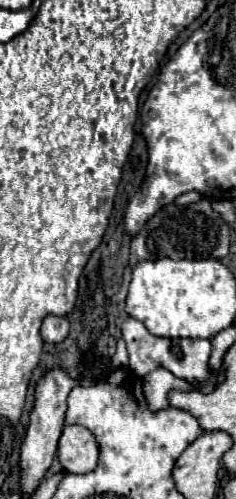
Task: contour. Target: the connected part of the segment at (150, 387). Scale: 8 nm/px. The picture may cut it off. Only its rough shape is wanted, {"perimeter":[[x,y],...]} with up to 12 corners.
{"perimeter":[[165,368],[143,378],[143,394],[149,410],[159,412],[169,406],[167,394],[199,390]]}

